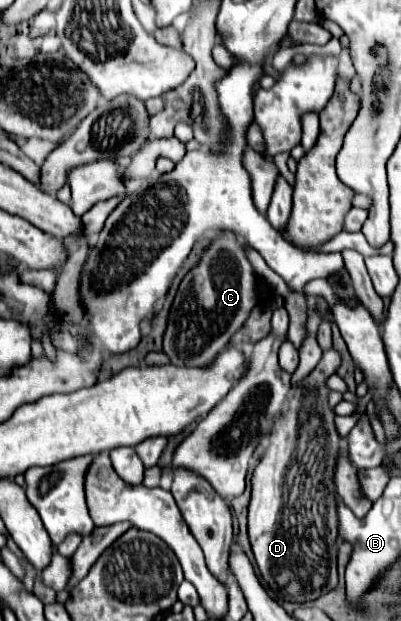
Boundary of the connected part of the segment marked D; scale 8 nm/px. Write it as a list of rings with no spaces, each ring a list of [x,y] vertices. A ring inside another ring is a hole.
[[[333,348],[323,350],[323,358],[317,368],[291,390],[289,410],[285,410],[285,418],[277,418],[277,426],[273,426],[273,434],[269,436],[271,444],[251,478],[253,490],[247,516],[249,542],[263,580],[275,598],[283,602],[313,602],[323,596],[323,592],[337,586],[337,502],[333,486],[333,462],[337,460],[339,434],[333,424],[335,414],[327,406],[329,390],[325,388],[325,380],[335,374],[339,366],[341,354]]]

